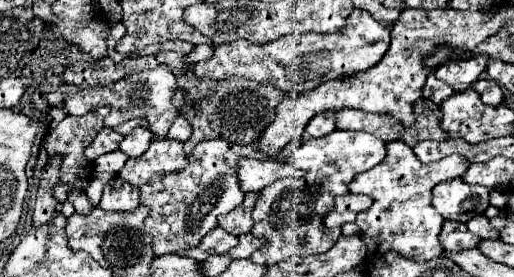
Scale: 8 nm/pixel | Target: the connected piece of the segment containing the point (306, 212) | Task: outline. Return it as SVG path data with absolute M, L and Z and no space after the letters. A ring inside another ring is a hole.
M334 130L324 138L308 138L294 150L292 162L304 170L302 188L286 188L286 184L266 186L258 202L254 206L254 226L252 234L258 238L266 238L270 244L280 246L286 256L308 256L308 254L324 254L334 242L340 238L340 228L326 228L324 214L332 210L334 198L342 194L350 194L348 182L378 164L378 158L386 156L384 142L370 132L342 132ZM362 158L366 158L366 166L362 166Z

